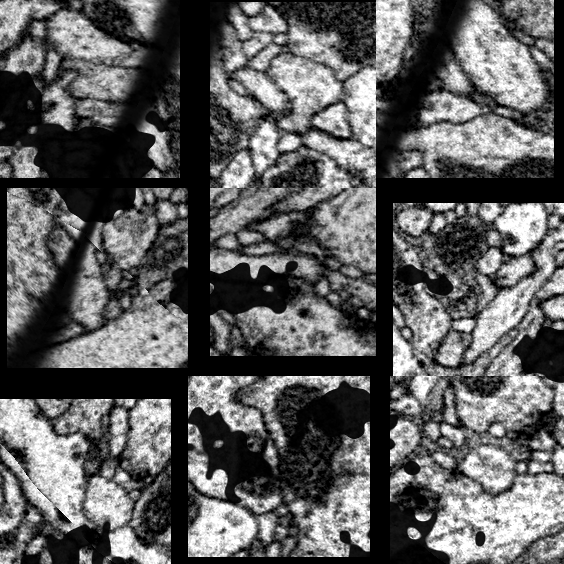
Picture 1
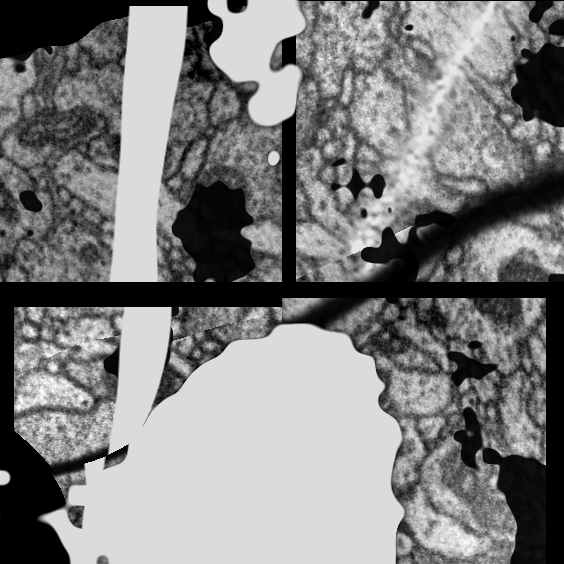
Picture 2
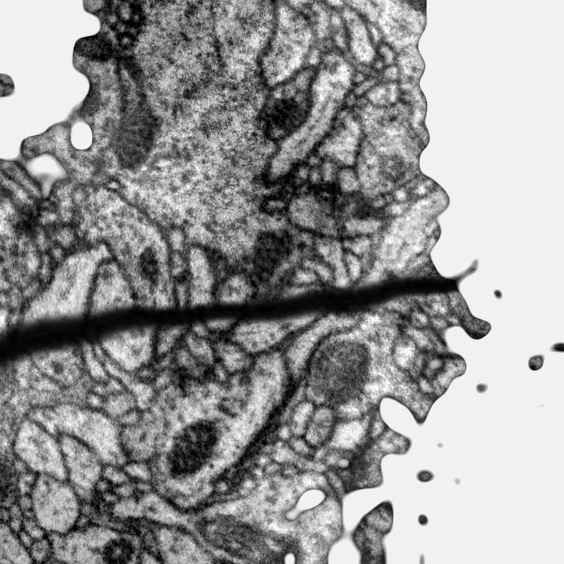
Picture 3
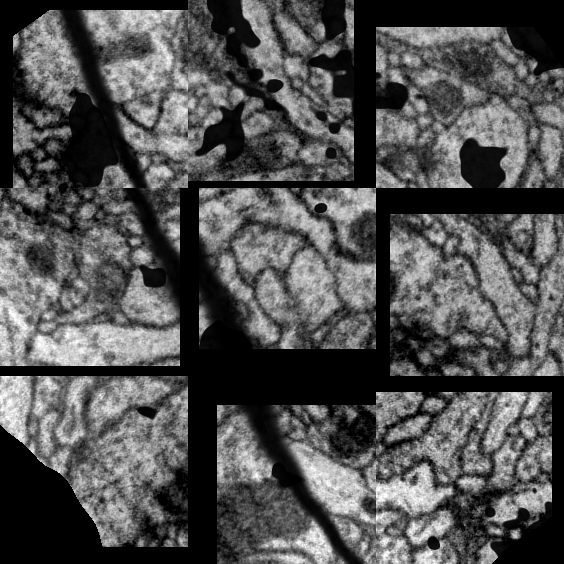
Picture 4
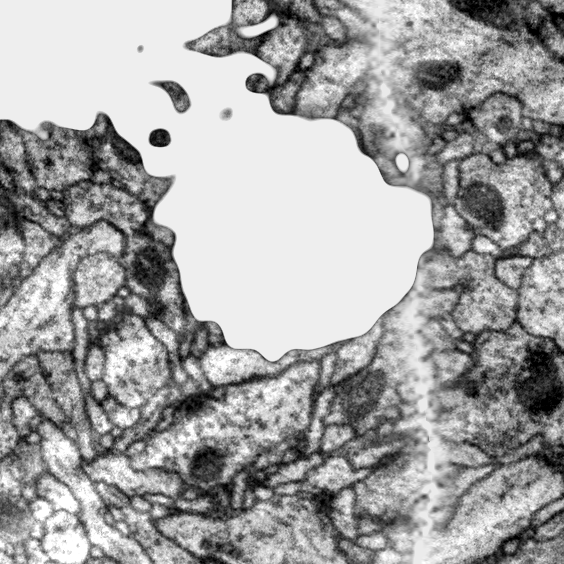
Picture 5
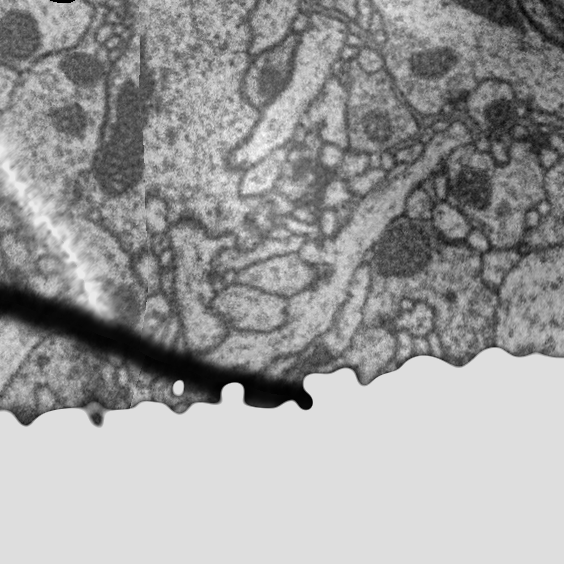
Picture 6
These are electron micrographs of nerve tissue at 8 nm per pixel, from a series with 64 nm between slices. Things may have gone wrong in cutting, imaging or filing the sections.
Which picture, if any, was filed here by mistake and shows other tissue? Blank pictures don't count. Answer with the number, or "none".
none

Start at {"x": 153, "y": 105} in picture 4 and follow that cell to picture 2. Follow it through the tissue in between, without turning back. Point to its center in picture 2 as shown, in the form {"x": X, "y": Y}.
{"x": 226, "y": 104}

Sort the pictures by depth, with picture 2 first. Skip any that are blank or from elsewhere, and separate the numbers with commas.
2, 3, 6, 5, 1, 4

